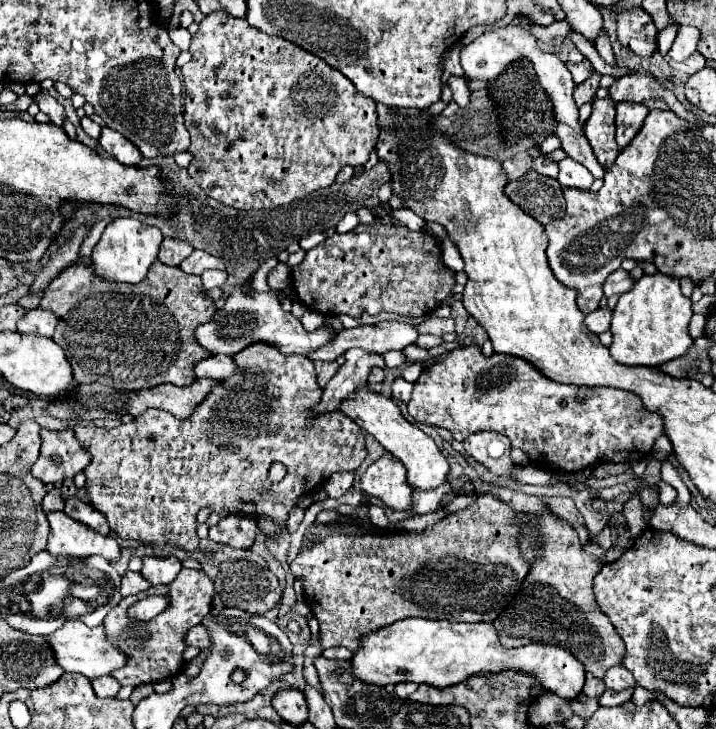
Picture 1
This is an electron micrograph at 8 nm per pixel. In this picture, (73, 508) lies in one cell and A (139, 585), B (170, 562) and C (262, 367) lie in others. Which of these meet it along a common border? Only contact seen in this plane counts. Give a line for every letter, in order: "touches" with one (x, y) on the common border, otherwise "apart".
A: apart
B: apart
C: touches (103, 514)

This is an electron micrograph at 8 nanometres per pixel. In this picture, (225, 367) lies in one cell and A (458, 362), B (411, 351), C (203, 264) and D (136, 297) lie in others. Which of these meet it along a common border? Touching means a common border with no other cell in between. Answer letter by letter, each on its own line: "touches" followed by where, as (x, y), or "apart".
A: apart
B: apart
C: apart
D: touches (197, 363)

